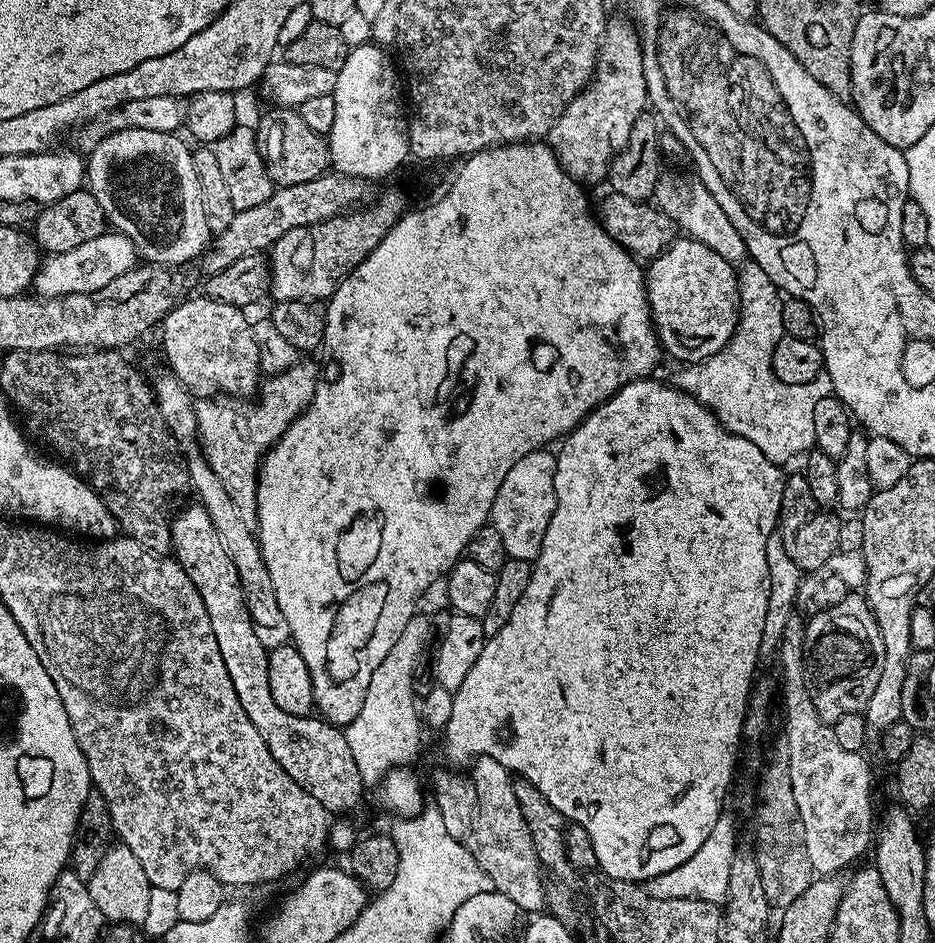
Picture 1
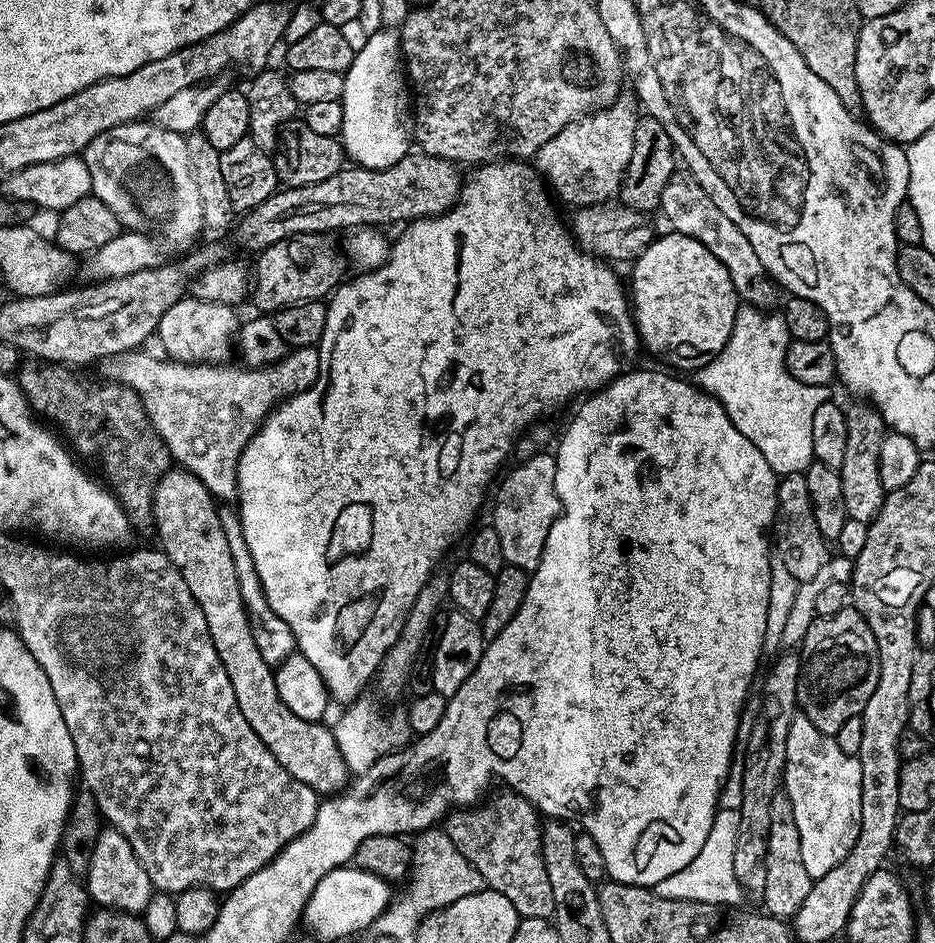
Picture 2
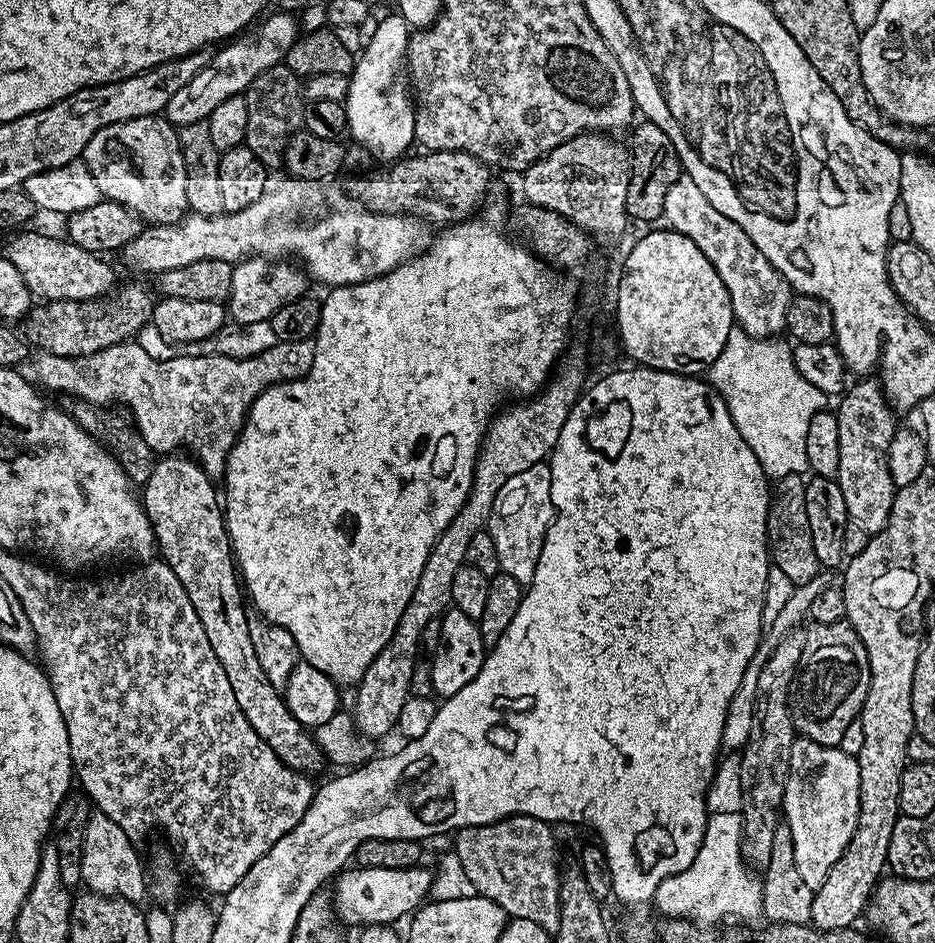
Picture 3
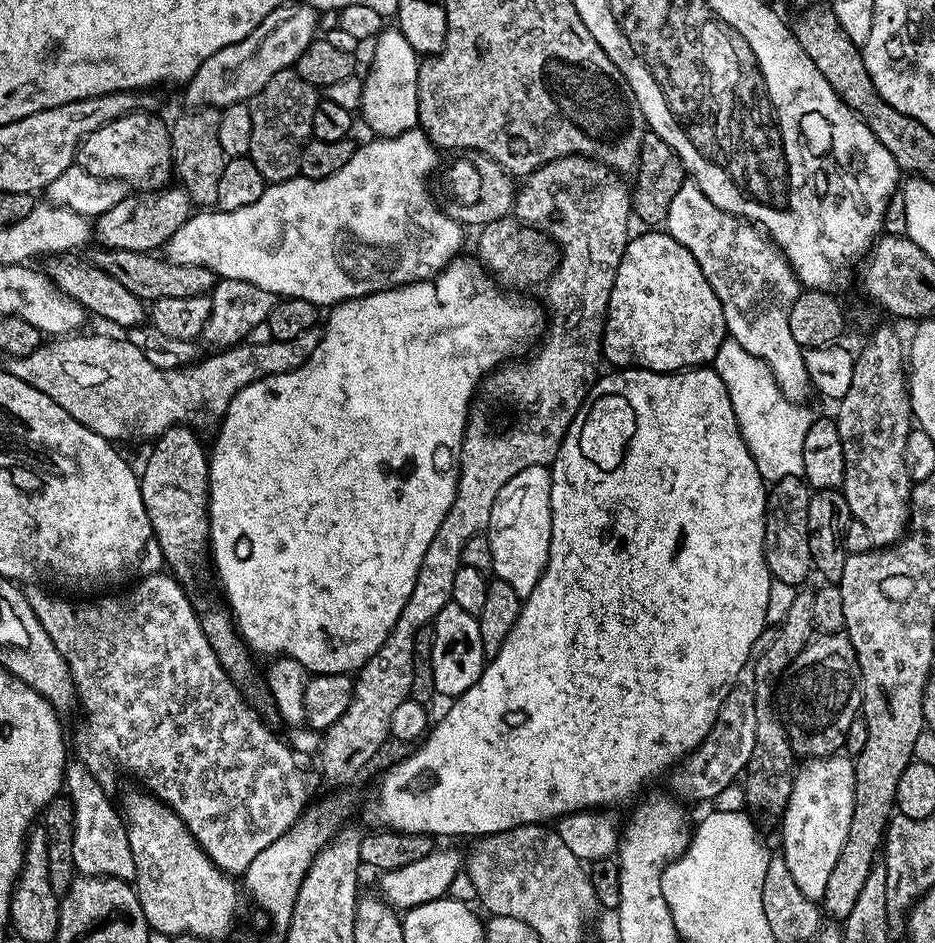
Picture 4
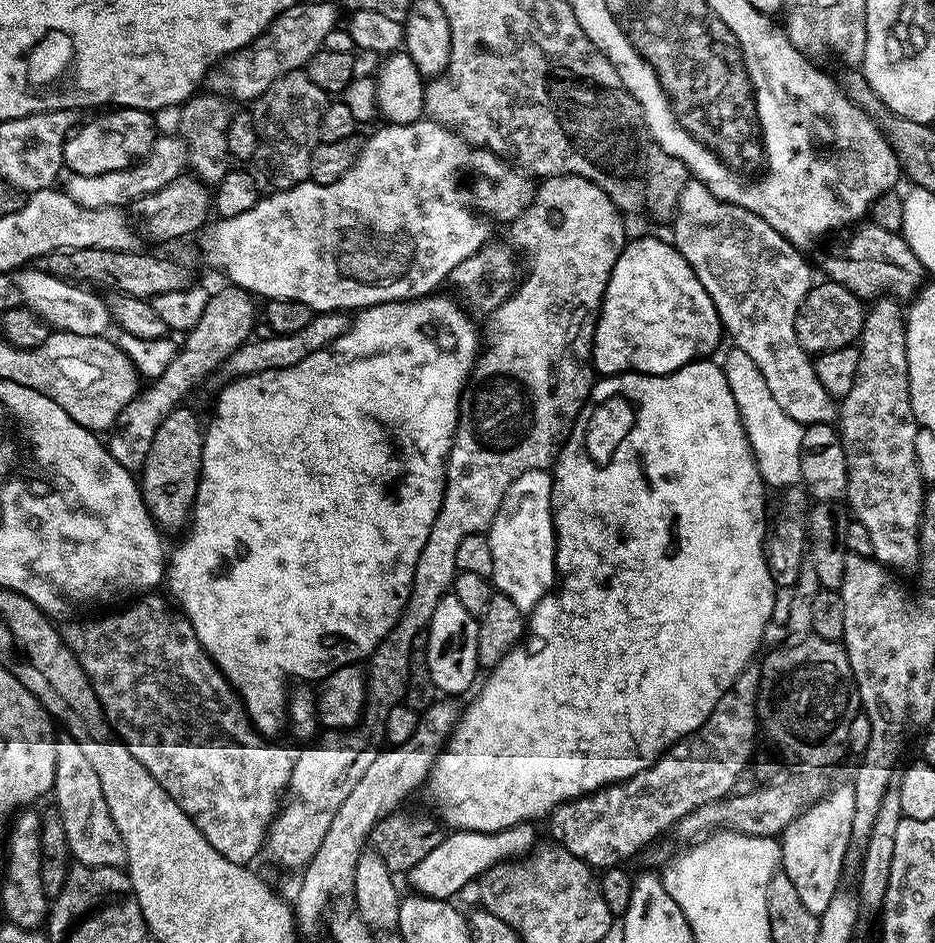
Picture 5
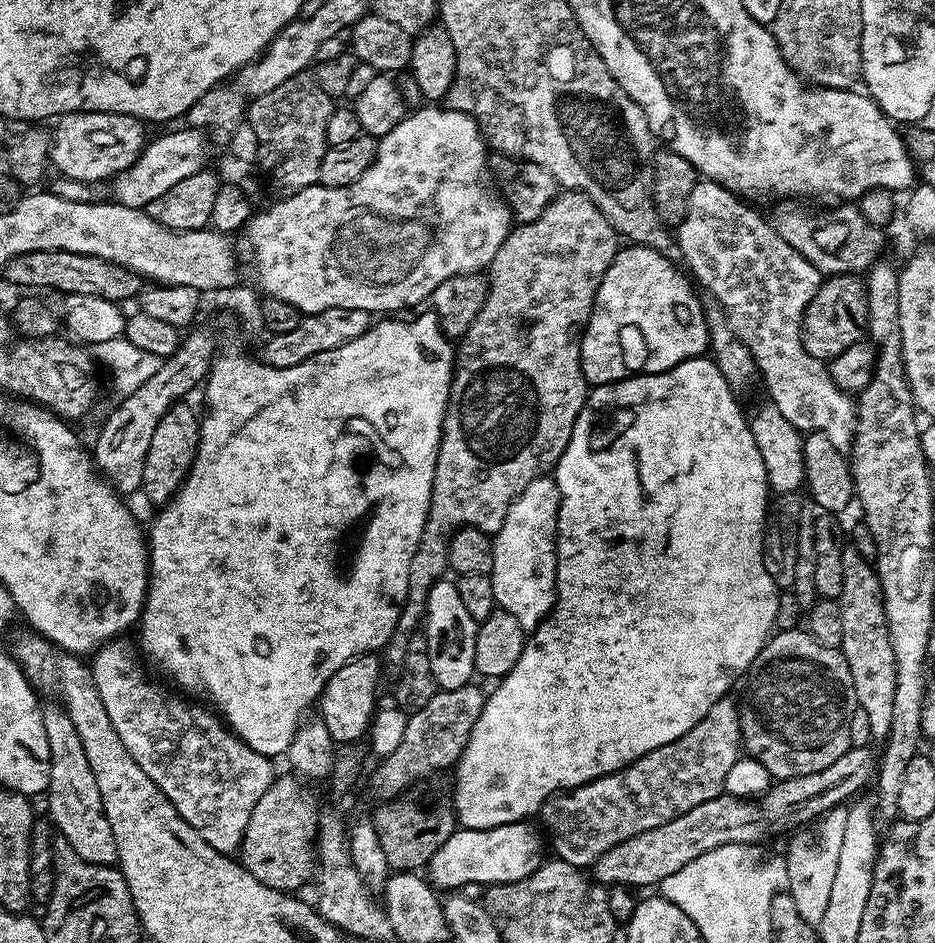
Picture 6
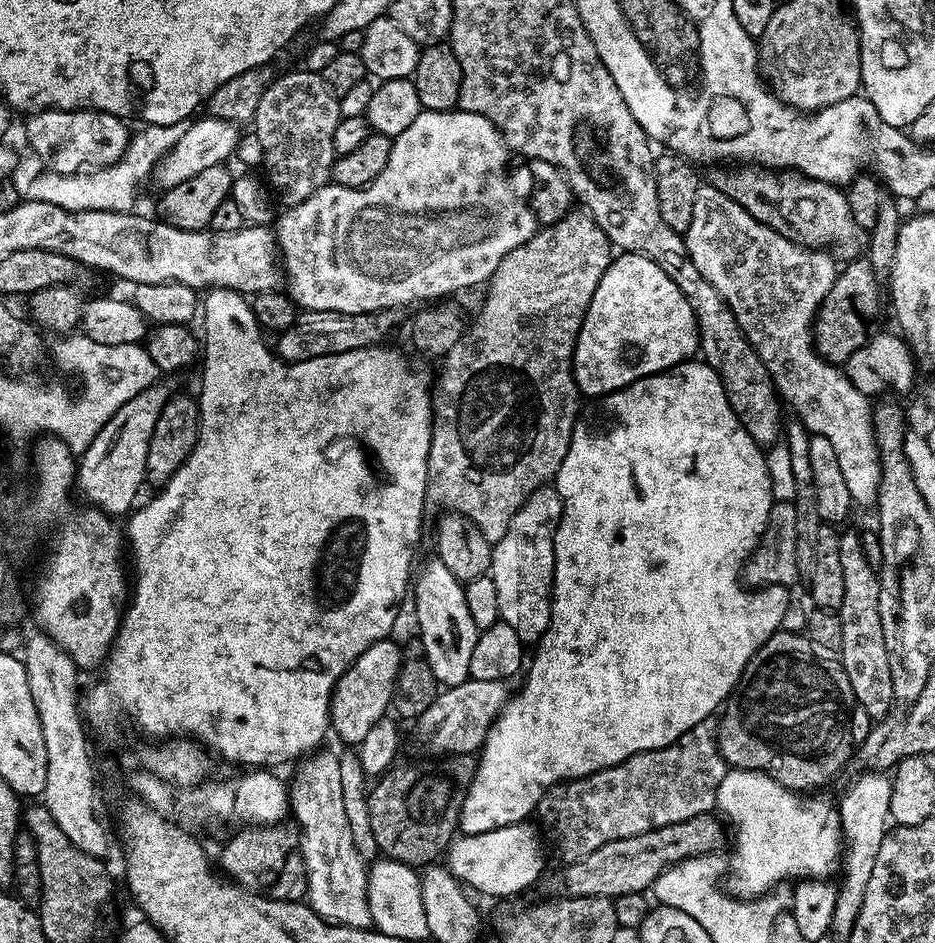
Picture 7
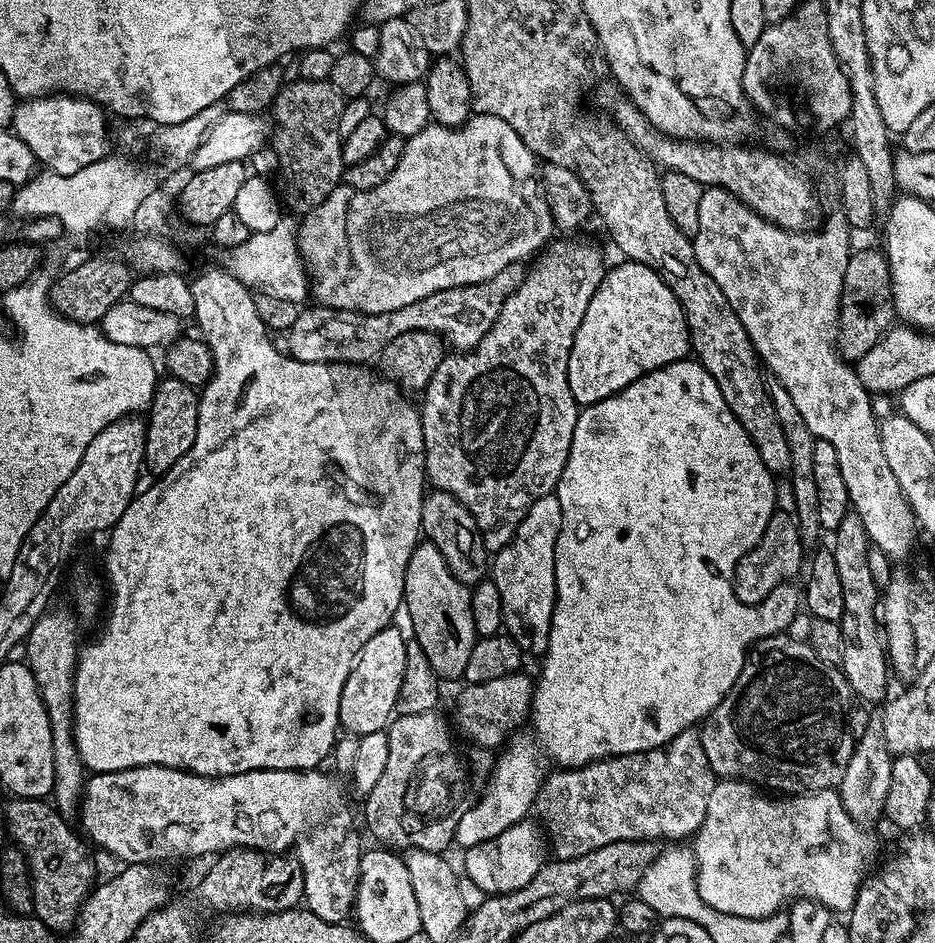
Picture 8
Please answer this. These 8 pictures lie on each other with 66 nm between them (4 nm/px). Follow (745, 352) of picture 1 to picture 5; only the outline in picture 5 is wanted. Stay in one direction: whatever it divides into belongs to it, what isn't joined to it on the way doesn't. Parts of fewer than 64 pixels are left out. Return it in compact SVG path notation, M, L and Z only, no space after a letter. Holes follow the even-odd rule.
M735 346L729 347L728 357L722 360L726 374L726 382L730 382L730 394L734 394L734 402L740 411L740 420L744 423L744 432L756 455L756 465L762 474L765 485L769 489L779 490L800 484L802 474L802 434L805 425L794 422L778 402L774 402L774 394L770 394L770 386L766 386L766 378L750 362L750 358Z

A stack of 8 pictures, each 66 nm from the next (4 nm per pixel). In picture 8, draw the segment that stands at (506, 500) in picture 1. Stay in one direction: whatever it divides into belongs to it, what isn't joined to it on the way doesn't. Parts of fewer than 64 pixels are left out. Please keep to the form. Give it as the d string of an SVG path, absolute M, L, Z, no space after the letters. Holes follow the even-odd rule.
M555 494L538 498L534 506L522 518L514 538L502 549L495 553L490 564L490 578L498 586L498 594L502 594L502 614L504 615L503 631L511 636L513 642L521 650L536 658L543 657L548 649L552 615L556 605L556 543L562 530L562 506Z

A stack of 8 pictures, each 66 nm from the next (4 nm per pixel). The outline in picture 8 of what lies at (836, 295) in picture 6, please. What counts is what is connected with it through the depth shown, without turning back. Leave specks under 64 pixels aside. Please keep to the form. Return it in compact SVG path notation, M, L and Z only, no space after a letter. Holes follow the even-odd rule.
M879 247L853 251L846 262L846 278L840 295L840 322L836 326L836 347L841 356L855 362L884 337L897 319L892 293L892 271L888 257Z

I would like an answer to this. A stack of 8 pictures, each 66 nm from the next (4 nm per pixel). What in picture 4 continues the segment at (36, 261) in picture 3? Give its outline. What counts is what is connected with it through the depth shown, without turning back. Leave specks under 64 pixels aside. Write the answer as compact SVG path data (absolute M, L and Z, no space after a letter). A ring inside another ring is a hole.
M60 254L52 260L46 267L46 275L55 284L59 292L65 292L71 300L76 300L84 308L85 313L101 316L104 320L109 320L112 324L117 324L120 328L131 330L141 327L146 320L145 301L139 300L122 282L110 278L106 270L98 270L98 266L87 259L79 260L76 254Z

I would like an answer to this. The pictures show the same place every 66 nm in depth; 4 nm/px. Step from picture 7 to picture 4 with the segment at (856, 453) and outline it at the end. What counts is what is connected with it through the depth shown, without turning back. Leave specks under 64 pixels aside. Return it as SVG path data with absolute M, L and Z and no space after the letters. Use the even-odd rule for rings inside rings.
M685 182L678 194L674 194L674 202L670 202L666 231L679 244L686 246L690 254L694 254L702 274L706 274L706 282L710 282L714 294L718 294L718 302L722 302L727 335L736 340L742 350L750 350L754 358L762 358L762 362L770 366L785 398L797 402L807 401L810 385L804 349L798 346L798 342L794 342L794 334L790 334L790 306L794 306L794 302L800 297L802 285L783 252L755 224L741 220L739 216L726 210L718 210L718 206L714 206L714 202L710 202L710 198L702 194L699 186L691 182Z

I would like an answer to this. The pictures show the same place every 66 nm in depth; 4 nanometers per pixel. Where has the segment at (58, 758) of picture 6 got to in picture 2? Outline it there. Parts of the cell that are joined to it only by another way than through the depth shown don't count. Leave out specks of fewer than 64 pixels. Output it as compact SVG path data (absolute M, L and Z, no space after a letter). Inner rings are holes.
M111 826L101 831L94 846L94 854L86 873L86 887L89 897L95 903L97 900L101 909L113 909L122 913L143 914L154 895L150 874L142 870L142 862L138 862L130 842L126 842L121 832Z

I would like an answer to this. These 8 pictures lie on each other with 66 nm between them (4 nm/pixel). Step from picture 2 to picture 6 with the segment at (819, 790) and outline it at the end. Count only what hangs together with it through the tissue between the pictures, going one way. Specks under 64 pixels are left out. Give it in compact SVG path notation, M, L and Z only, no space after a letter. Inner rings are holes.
M847 807L831 808L814 826L800 830L788 844L786 870L789 872L788 892L794 898L794 907L808 924L818 926L822 914L830 902L830 890L834 886L834 874L838 870L838 853L842 847L842 834L850 822ZM809 831L809 832L808 832Z

